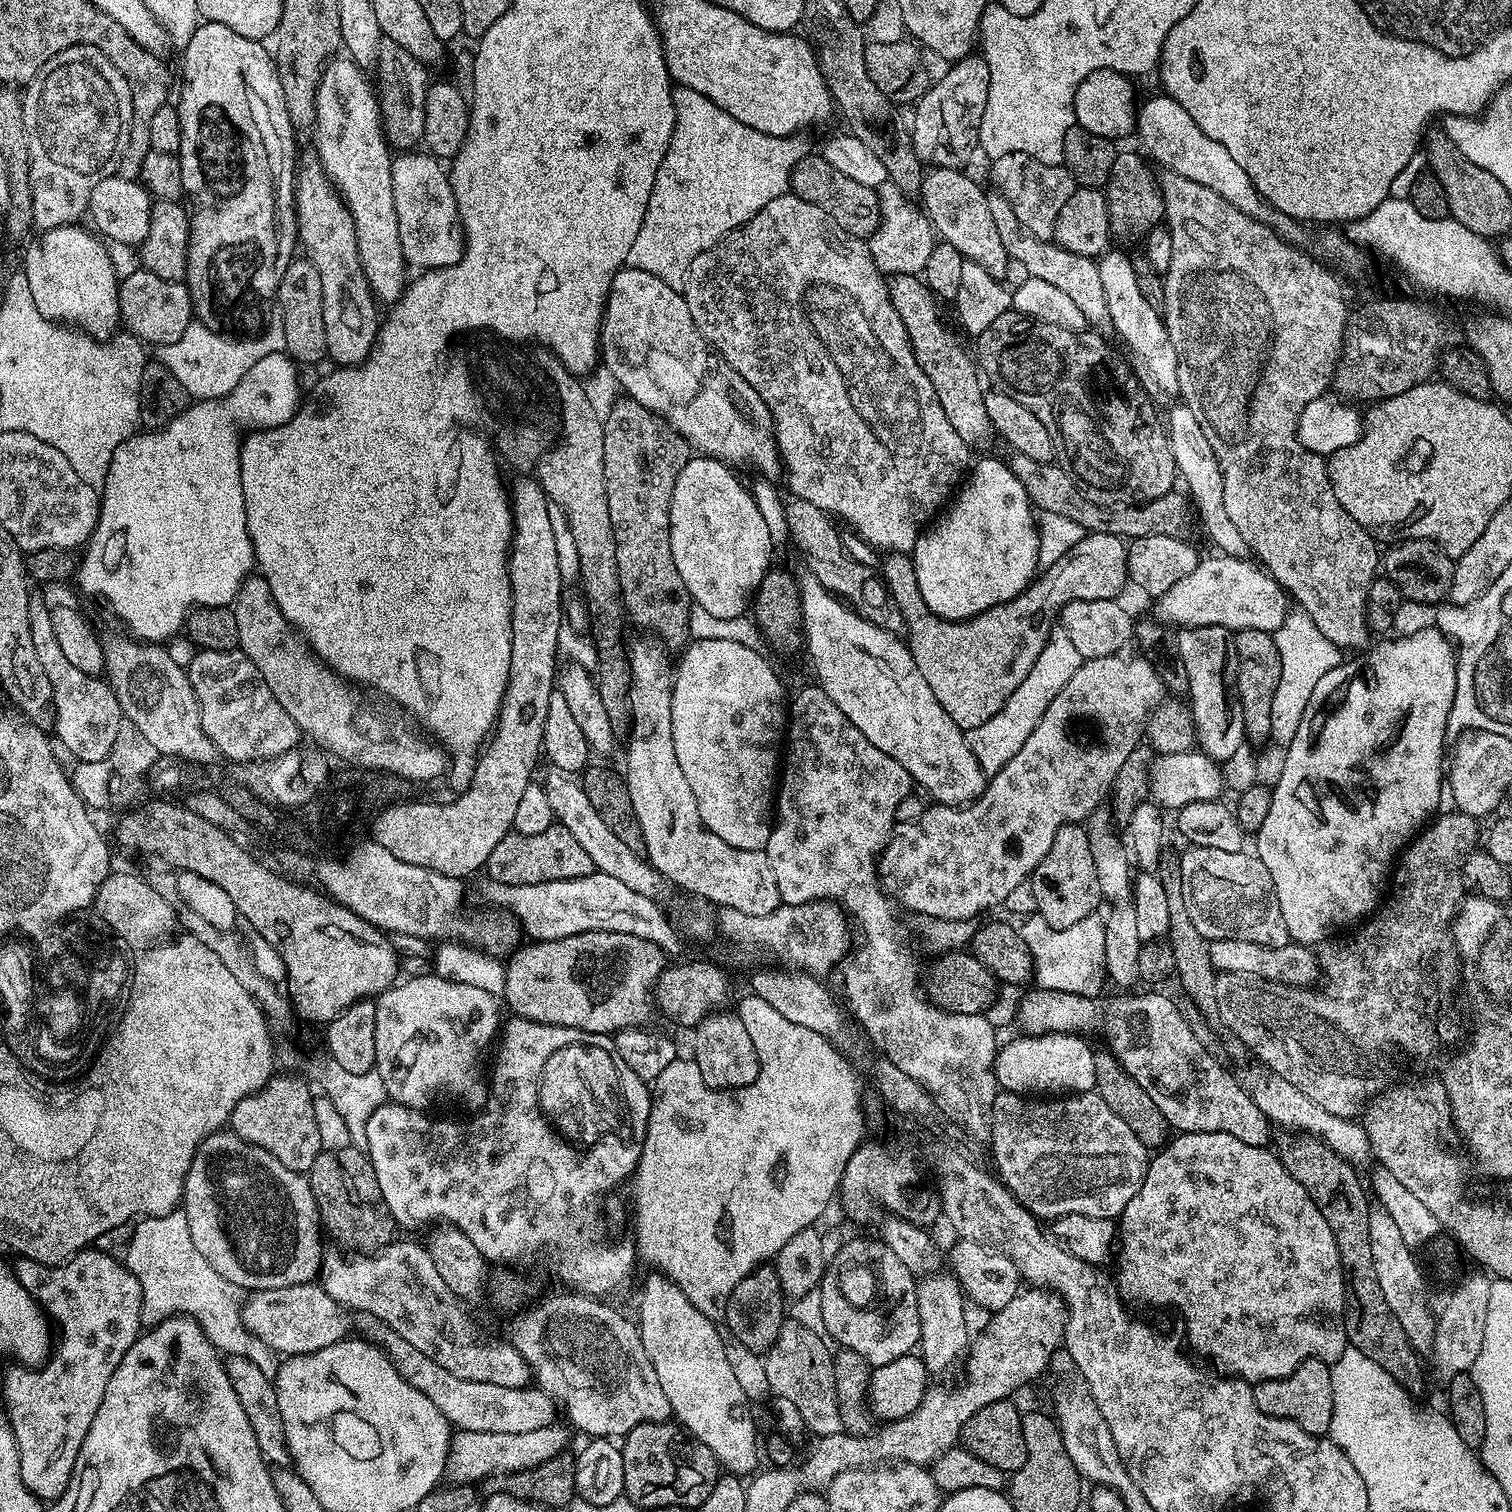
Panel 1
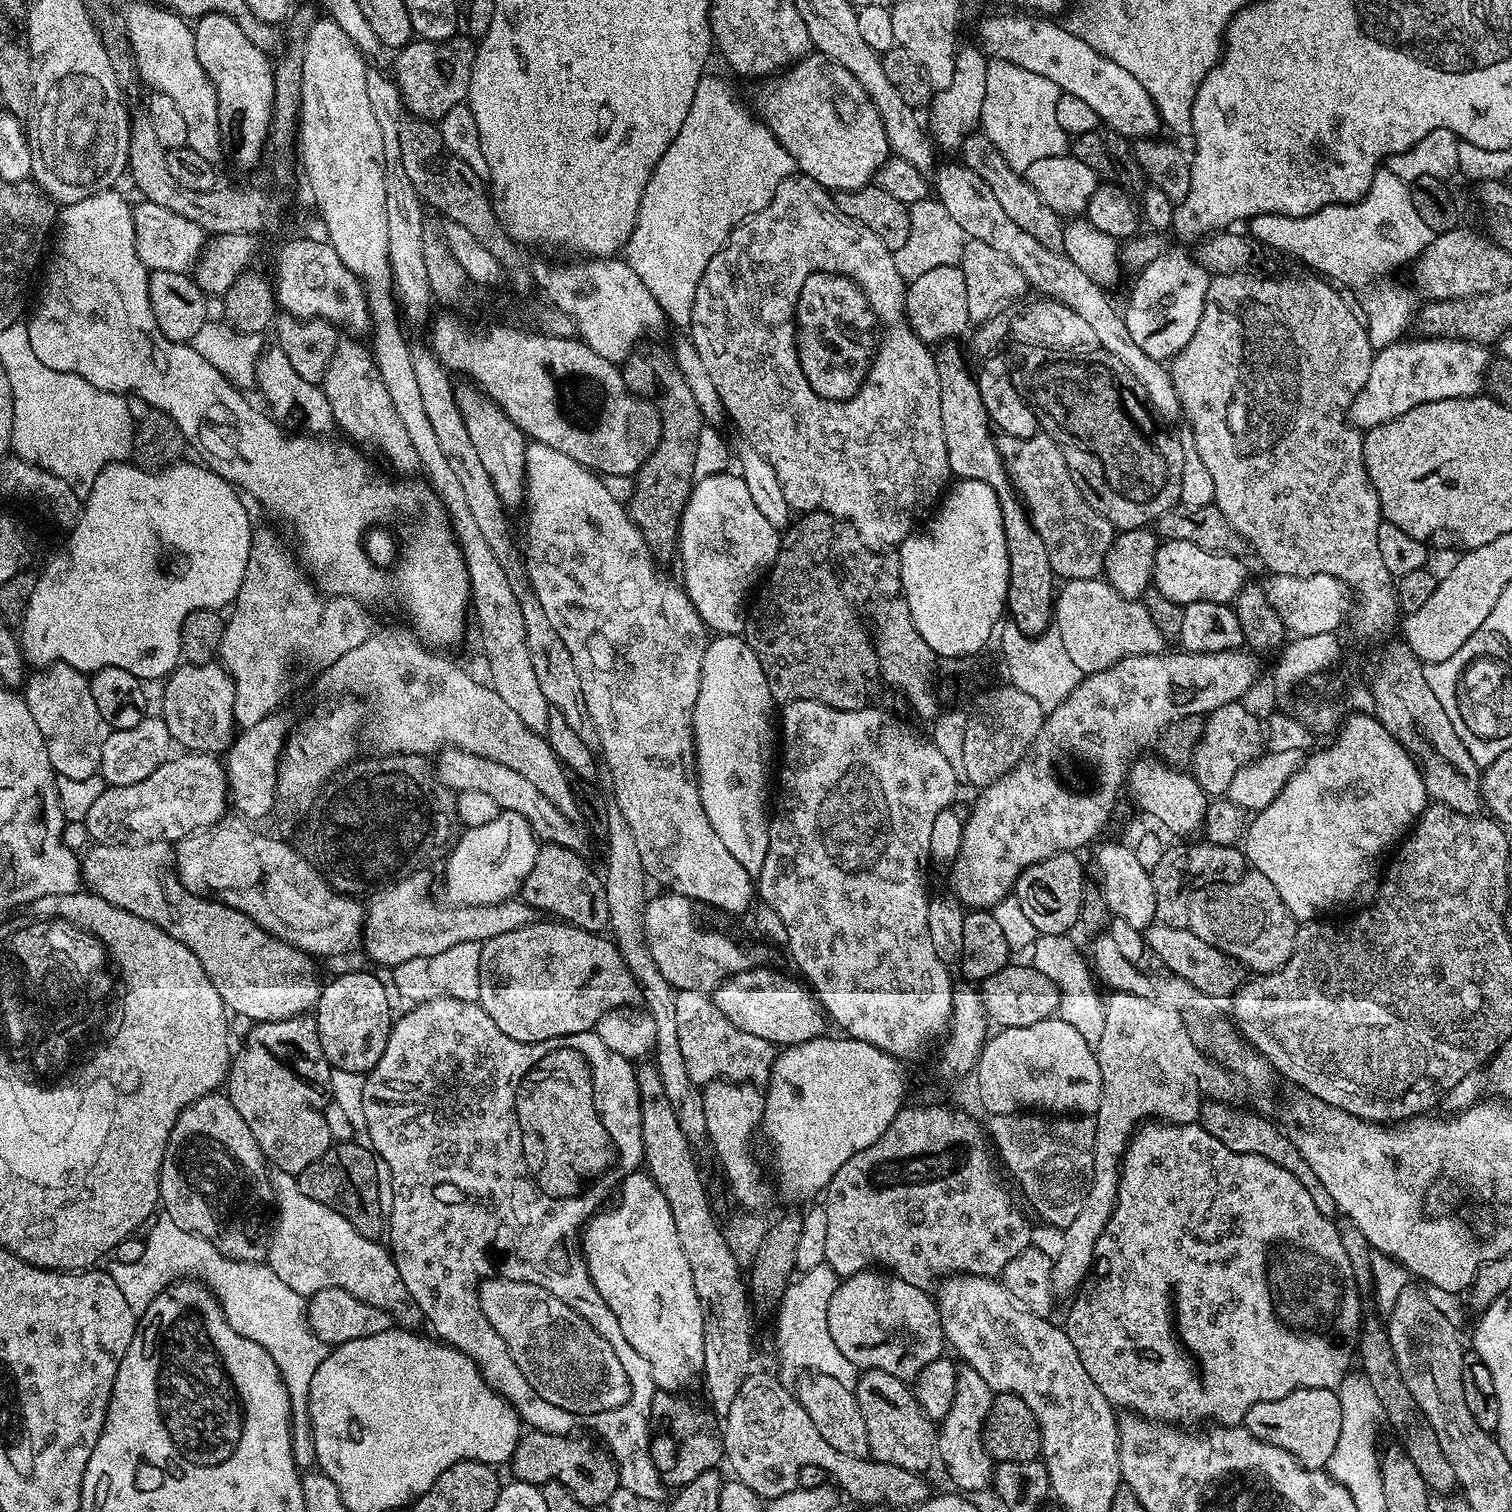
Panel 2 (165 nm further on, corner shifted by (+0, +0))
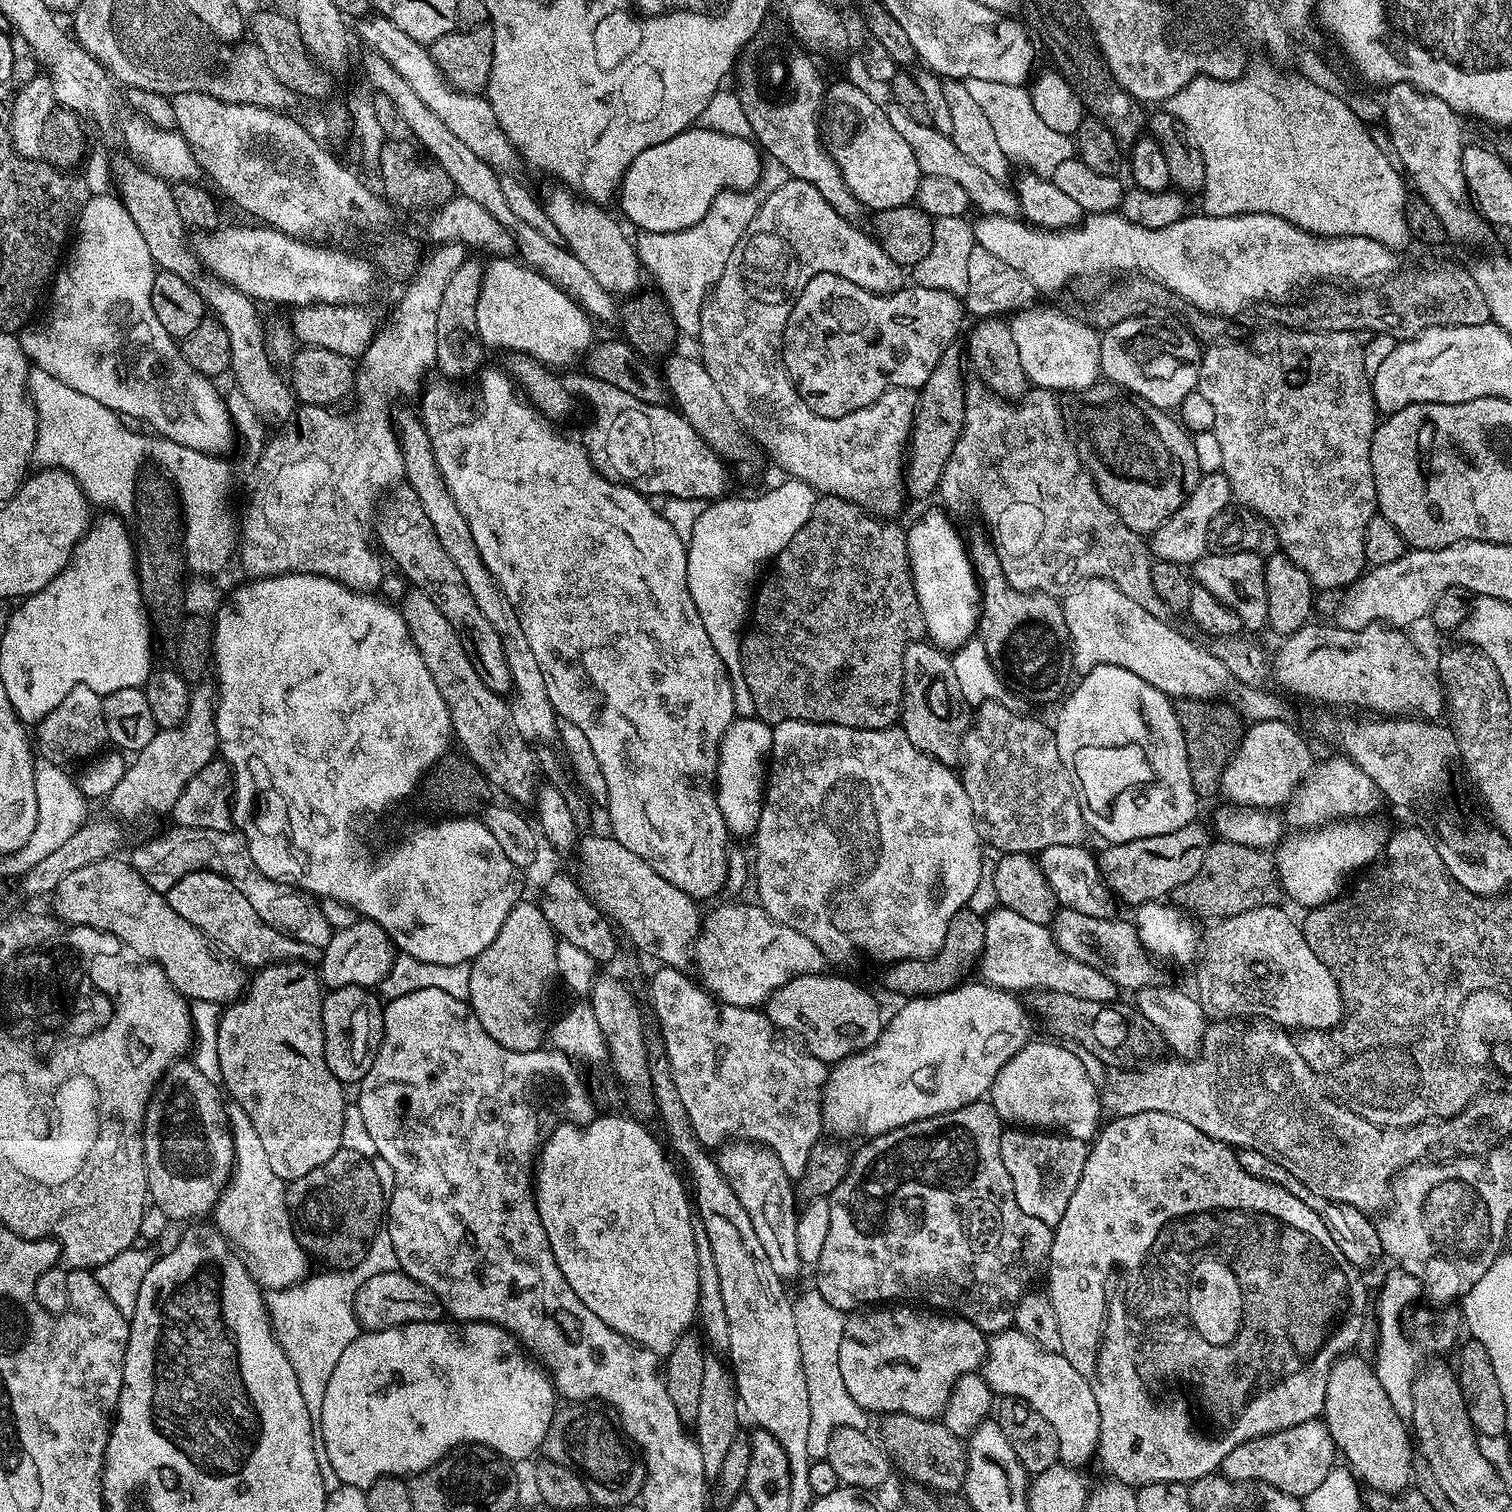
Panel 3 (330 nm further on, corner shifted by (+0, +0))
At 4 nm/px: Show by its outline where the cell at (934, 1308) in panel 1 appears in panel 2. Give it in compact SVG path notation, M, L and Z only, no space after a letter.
M960 1366L957 1367L956 1374L954 1403L950 1405L950 1414L939 1421L936 1451L949 1478L958 1487L955 1489L973 1494L972 1492L982 1490L987 1485L989 1487L994 1478L994 1461L984 1445L984 1423L990 1414L994 1393L990 1386L986 1386L978 1370Z

